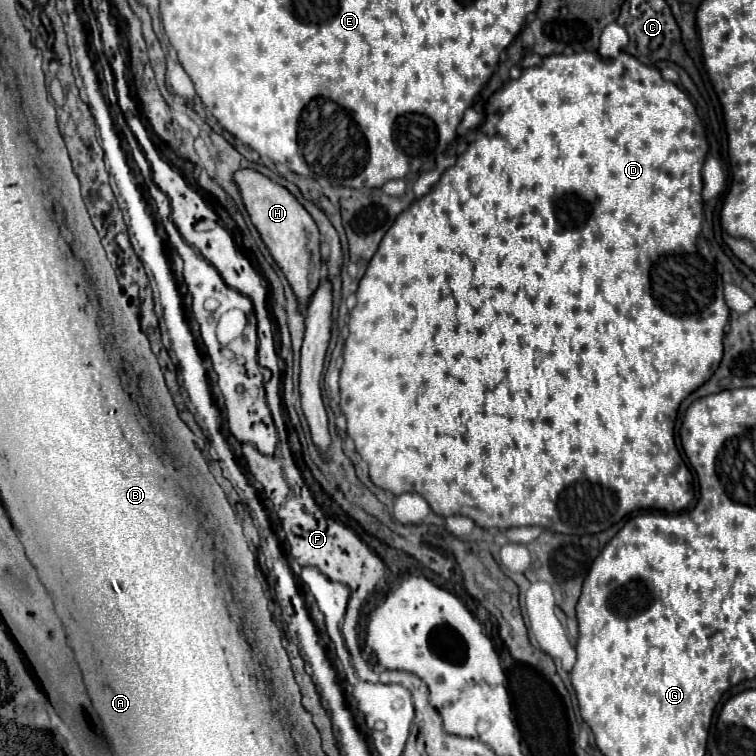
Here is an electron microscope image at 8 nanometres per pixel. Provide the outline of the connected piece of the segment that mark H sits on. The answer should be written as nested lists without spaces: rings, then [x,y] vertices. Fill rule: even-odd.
[[[253,169],[237,171],[235,183],[241,189],[243,203],[245,203],[245,209],[249,213],[253,225],[261,233],[261,239],[267,245],[269,253],[273,255],[275,263],[285,273],[293,293],[297,295],[299,309],[305,311],[307,305],[311,303],[313,293],[317,291],[321,275],[323,275],[321,235],[319,235],[319,229],[317,229],[315,221],[311,219],[311,215],[299,205],[299,201],[285,187],[269,181],[269,177],[261,175]],[[311,243],[313,243],[313,251],[311,251]],[[311,255],[313,255],[313,263],[311,263]]]

